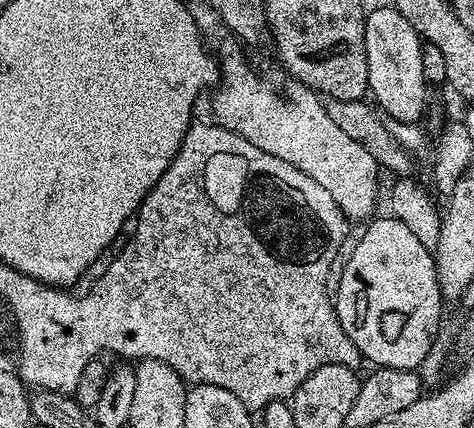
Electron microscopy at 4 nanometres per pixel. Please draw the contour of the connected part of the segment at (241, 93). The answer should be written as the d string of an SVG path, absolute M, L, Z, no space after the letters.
M228 42L222 45L219 54L219 82L212 92L212 122L243 137L243 141L251 141L255 149L263 149L263 153L271 153L271 157L279 157L279 161L295 165L299 173L307 173L311 181L323 185L323 189L331 193L346 220L368 220L377 207L379 168L375 157L371 157L357 139L339 129L339 125L327 117L325 103L317 92L293 81L285 91L286 99L280 99L276 89L253 72L252 65L241 52L242 44Z

